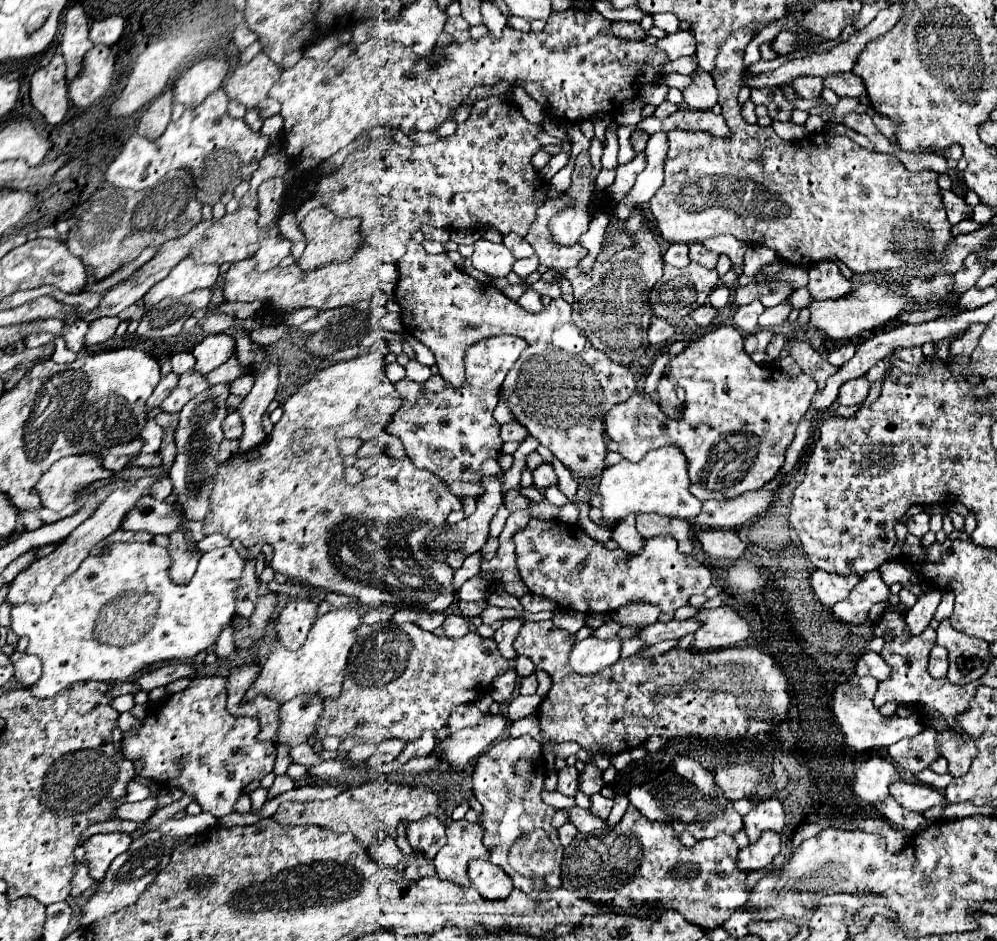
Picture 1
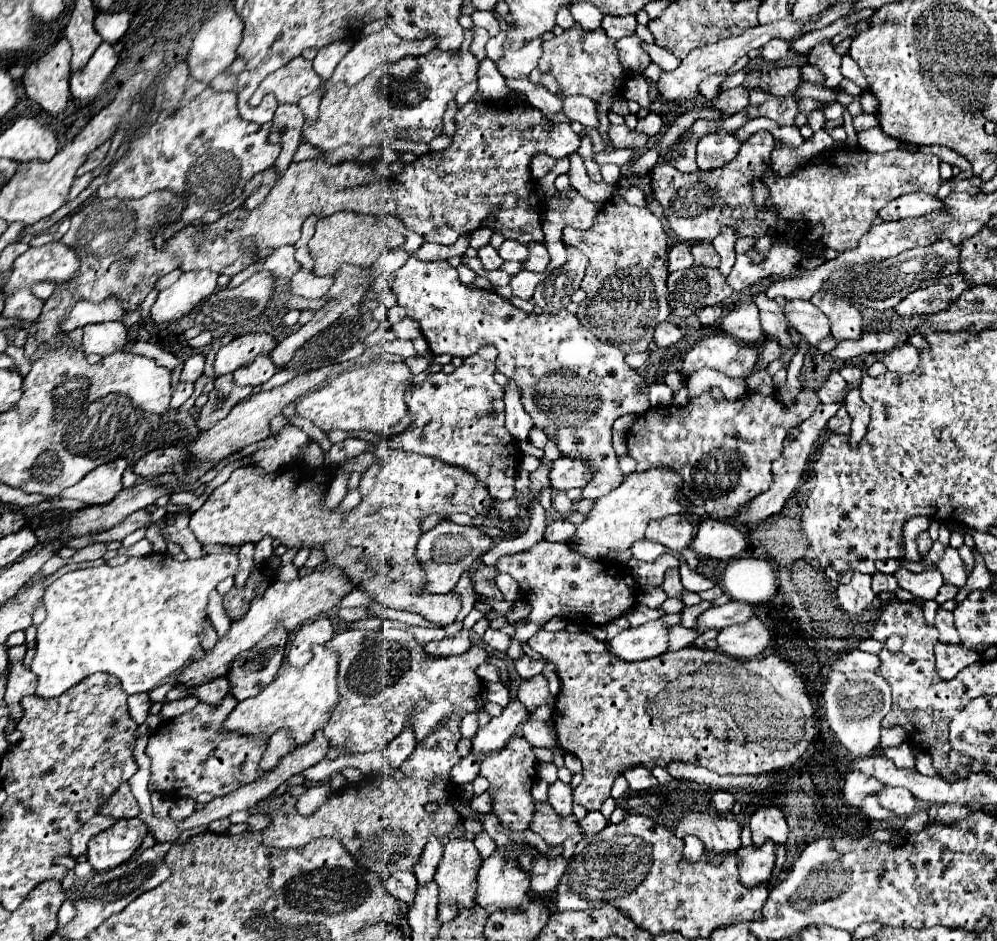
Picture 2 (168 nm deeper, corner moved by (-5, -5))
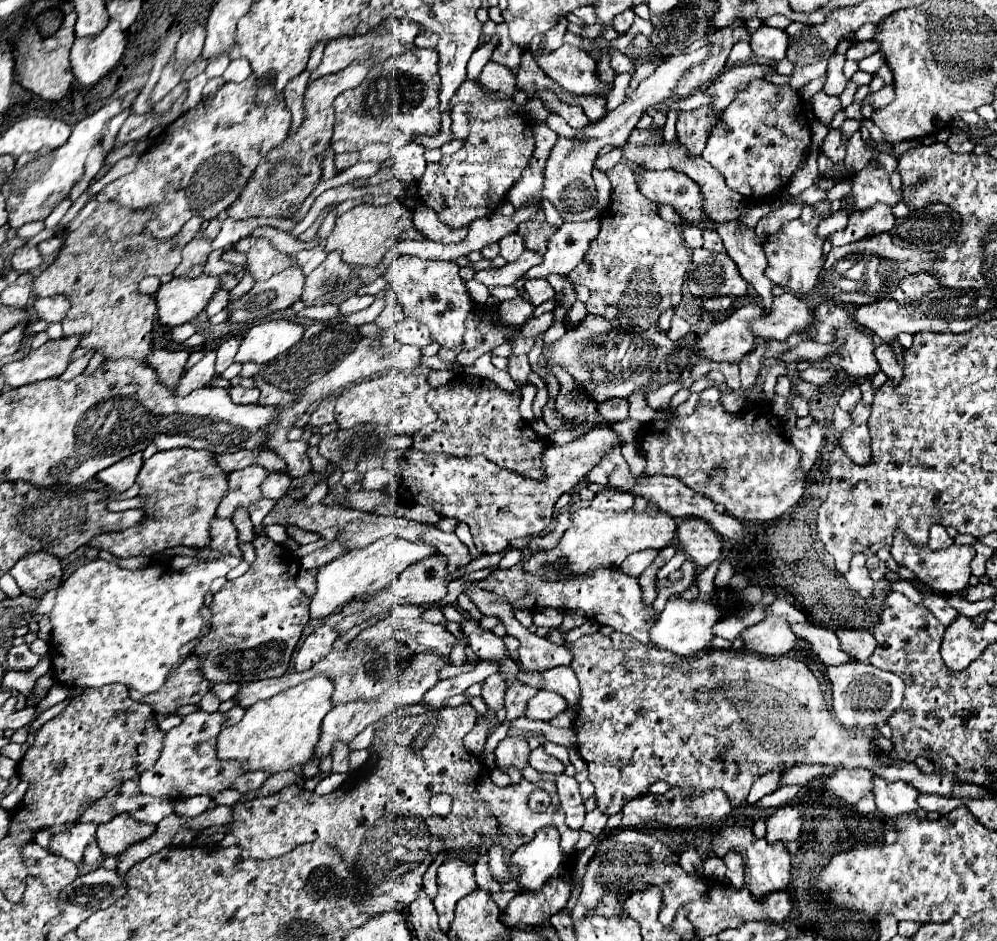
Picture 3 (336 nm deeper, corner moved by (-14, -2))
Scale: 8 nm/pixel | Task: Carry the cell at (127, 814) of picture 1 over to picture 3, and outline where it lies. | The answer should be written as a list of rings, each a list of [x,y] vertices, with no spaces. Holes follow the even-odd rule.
[[[76,823],[70,831],[62,831],[62,835],[50,837],[50,853],[70,859],[72,863],[80,863],[88,841],[94,837],[96,825],[94,823]]]

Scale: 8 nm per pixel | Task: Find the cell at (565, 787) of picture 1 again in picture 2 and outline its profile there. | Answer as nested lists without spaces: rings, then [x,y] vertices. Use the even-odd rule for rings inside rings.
[[[557,780],[555,784],[549,786],[549,804],[557,810],[557,814],[561,816],[569,816],[571,814],[571,806],[573,806],[573,796],[571,796],[571,786]]]

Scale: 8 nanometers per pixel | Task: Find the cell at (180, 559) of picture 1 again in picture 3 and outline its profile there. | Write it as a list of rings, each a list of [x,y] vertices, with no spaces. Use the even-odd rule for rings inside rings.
[[[170,449],[158,451],[140,469],[136,483],[140,485],[140,497],[144,497],[144,515],[138,525],[118,531],[102,533],[86,543],[102,551],[110,551],[116,557],[152,557],[158,551],[172,547],[204,547],[210,541],[210,521],[216,515],[216,507],[228,489],[228,475],[222,471],[210,451],[198,449]]]

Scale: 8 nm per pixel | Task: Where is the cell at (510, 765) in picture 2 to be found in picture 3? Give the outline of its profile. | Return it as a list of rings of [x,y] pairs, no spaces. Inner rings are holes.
[[[504,737],[496,747],[496,765],[498,769],[506,771],[508,767],[516,767],[522,771],[528,765],[530,747],[526,737]]]

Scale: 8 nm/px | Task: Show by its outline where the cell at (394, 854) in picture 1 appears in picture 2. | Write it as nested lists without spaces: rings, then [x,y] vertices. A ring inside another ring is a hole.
[[[397,870],[397,874],[391,874],[385,882],[385,888],[397,898],[405,900],[407,906],[413,902],[415,888],[417,888],[417,878],[411,870]]]

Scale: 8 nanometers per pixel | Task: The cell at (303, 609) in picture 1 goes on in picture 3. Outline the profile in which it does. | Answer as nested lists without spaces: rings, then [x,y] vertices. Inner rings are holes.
[[[322,625],[314,633],[310,633],[296,655],[296,671],[302,673],[310,669],[314,663],[318,663],[320,659],[324,659],[330,653],[332,643],[336,639],[338,639],[338,633],[328,625]]]

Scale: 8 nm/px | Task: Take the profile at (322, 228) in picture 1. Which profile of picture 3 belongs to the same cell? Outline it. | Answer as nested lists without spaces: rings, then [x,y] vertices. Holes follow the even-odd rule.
[[[390,201],[388,205],[380,205],[380,207],[360,205],[336,219],[336,227],[326,241],[326,251],[336,251],[336,249],[342,251],[342,259],[350,265],[376,267],[382,261],[384,253],[396,241],[406,237],[410,231],[416,233],[416,239],[424,239],[424,235],[420,231],[416,231],[412,225],[410,209],[406,205],[402,205],[400,201]]]

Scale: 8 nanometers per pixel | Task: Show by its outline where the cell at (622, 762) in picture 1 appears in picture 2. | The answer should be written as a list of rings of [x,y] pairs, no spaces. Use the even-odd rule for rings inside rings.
[[[635,766],[635,768],[629,768],[629,770],[625,770],[625,774],[623,774],[625,778],[627,778],[627,782],[629,782],[629,788],[633,790],[633,792],[641,792],[641,790],[651,790],[651,788],[655,788],[657,786],[657,780],[655,780],[655,776],[647,770],[647,768],[643,768],[643,766]]]

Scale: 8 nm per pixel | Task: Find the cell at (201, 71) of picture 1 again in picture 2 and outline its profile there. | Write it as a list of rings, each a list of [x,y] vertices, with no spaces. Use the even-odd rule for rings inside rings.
[[[223,6],[203,28],[201,32],[197,34],[195,42],[193,42],[193,48],[187,56],[187,64],[189,64],[189,72],[191,76],[195,78],[195,82],[201,82],[205,86],[211,84],[211,80],[219,74],[223,74],[231,64],[233,60],[237,58],[237,46],[241,42],[241,34],[243,34],[243,22],[241,18],[235,14],[233,6]]]

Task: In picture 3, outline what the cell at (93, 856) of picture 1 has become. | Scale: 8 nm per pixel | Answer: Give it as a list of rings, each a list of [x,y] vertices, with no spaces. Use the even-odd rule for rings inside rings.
[[[116,815],[108,823],[98,825],[96,839],[98,847],[106,855],[118,855],[132,843],[148,839],[156,831],[156,825],[138,823],[132,815]]]

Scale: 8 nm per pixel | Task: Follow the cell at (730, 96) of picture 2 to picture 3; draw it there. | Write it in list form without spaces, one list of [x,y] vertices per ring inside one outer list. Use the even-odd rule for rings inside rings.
[[[700,107],[688,113],[680,113],[676,123],[676,137],[682,145],[686,145],[690,155],[700,155],[708,139],[708,129],[718,119],[720,119],[720,113],[710,111],[710,107]]]

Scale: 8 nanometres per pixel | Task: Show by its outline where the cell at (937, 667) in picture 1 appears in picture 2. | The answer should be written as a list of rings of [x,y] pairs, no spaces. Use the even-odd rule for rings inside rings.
[[[939,642],[935,646],[935,658],[937,658],[937,674],[943,680],[951,680],[957,676],[957,672],[967,668],[969,664],[981,660],[981,652],[967,650],[963,646],[947,646]]]

